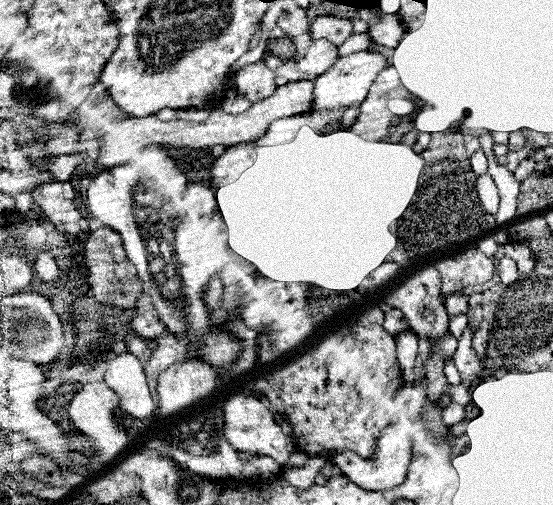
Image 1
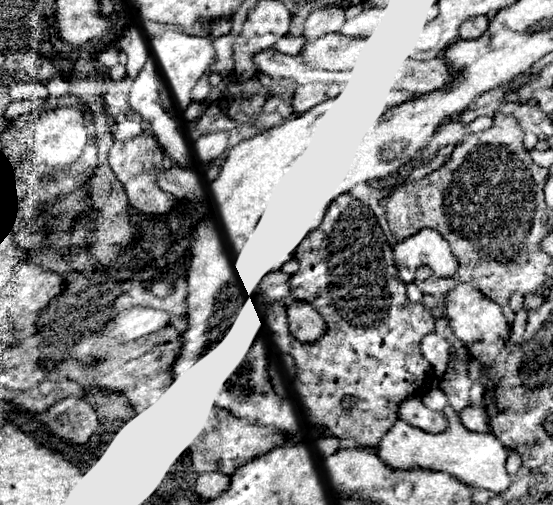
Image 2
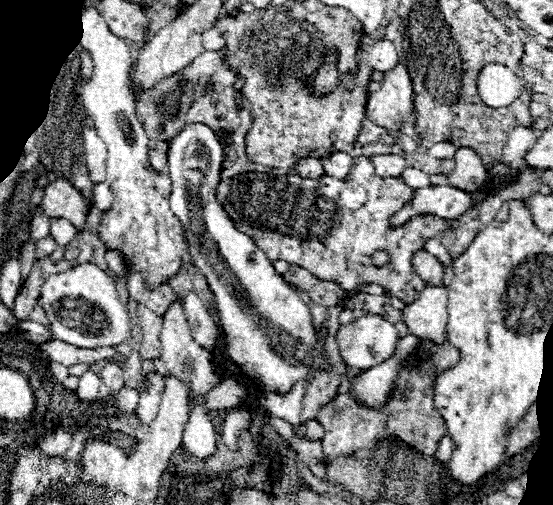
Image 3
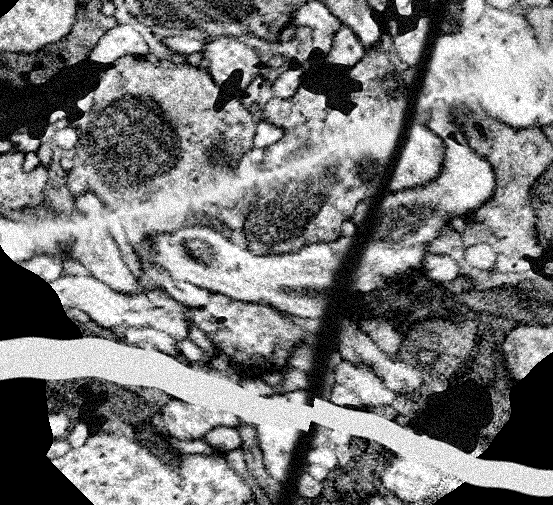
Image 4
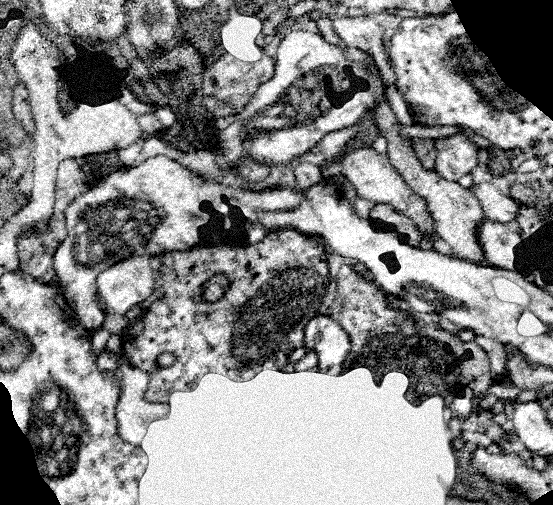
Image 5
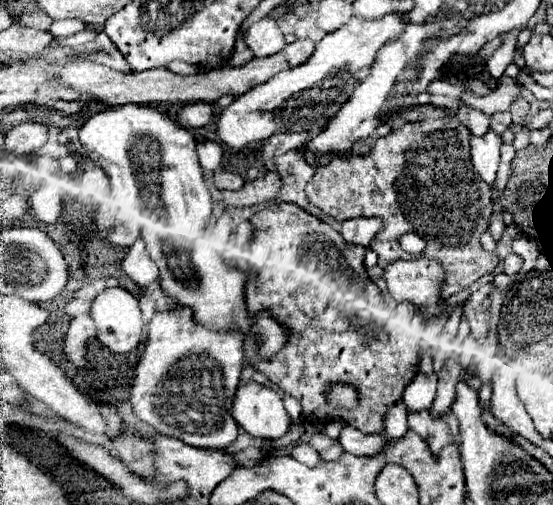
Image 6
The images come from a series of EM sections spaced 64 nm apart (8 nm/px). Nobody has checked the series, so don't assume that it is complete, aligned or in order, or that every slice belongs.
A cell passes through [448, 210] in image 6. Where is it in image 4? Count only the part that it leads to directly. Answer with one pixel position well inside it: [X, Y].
[161, 148]

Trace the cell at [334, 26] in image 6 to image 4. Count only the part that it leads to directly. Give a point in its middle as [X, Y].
[149, 339]

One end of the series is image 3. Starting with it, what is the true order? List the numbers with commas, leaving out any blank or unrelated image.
3, 4, 2, 5, 1, 6

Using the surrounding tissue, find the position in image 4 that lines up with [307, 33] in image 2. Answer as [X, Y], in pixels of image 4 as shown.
[158, 344]

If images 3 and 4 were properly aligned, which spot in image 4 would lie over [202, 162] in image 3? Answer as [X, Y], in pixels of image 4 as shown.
[210, 252]

